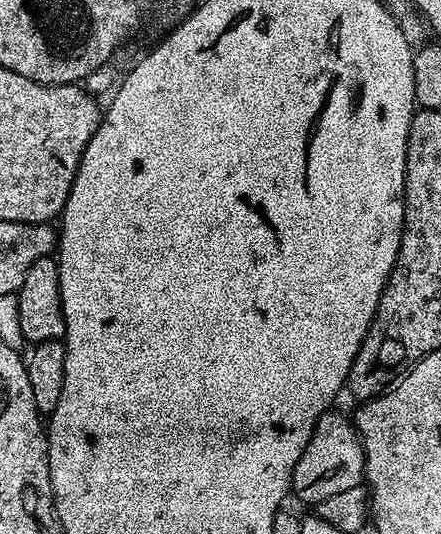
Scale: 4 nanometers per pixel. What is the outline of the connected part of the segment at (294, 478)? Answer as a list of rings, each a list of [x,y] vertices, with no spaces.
[[[335,412],[322,413],[315,421],[309,443],[305,443],[305,451],[301,451],[301,459],[297,459],[295,469],[291,472],[291,493],[303,501],[316,503],[340,491],[349,491],[349,487],[364,484],[365,455],[363,445],[359,442],[359,432],[348,418],[346,421]]]

